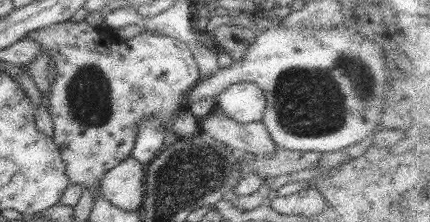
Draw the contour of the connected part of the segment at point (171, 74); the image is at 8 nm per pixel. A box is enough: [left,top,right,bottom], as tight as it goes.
[23,21,201,190]

